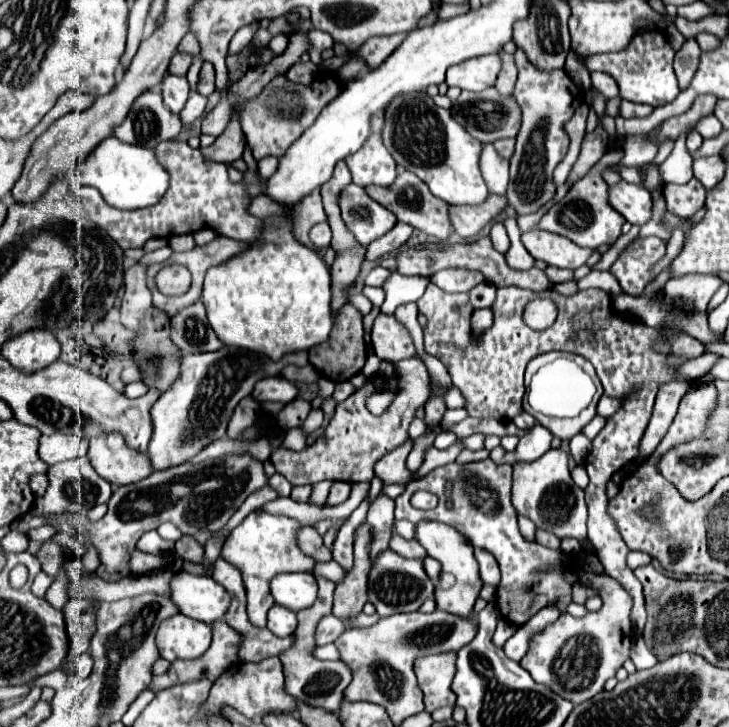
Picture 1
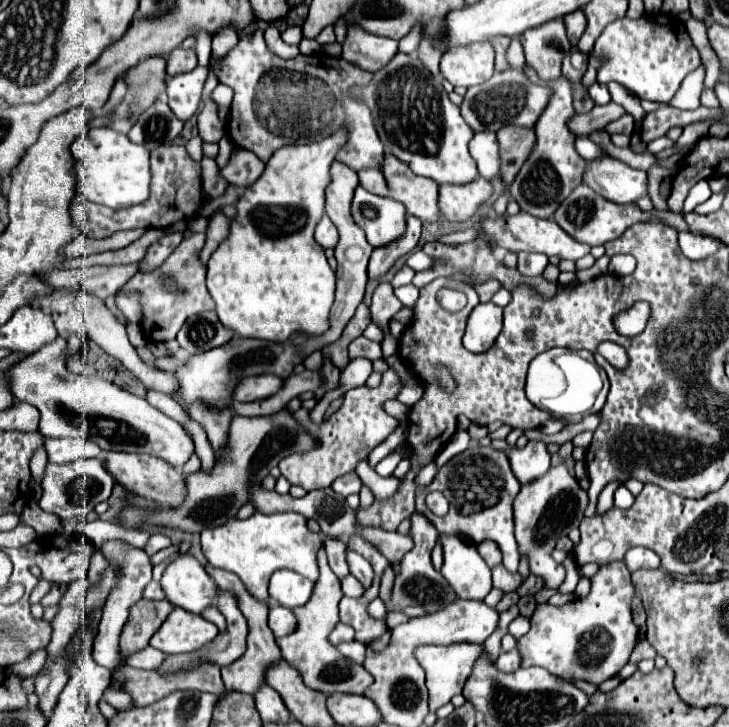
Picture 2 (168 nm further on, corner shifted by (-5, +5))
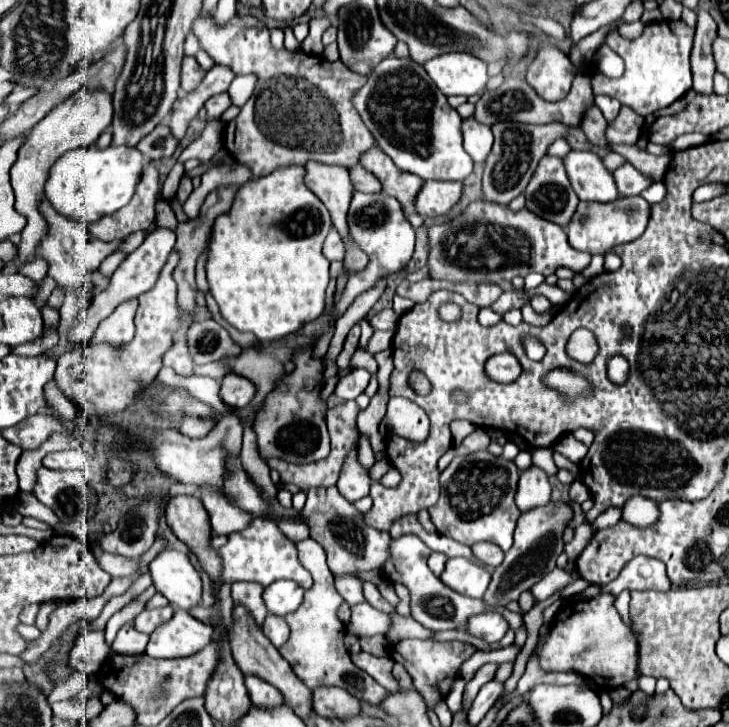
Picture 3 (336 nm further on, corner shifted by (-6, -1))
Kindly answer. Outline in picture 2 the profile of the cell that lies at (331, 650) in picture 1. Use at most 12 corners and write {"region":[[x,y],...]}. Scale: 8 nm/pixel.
{"region":[[339,643],[341,655],[363,663],[363,643]]}

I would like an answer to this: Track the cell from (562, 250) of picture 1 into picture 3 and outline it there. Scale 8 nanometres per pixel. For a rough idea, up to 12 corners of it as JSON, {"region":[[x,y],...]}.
{"region":[[472,201],[428,229],[428,277],[502,283],[590,255],[528,209]]}

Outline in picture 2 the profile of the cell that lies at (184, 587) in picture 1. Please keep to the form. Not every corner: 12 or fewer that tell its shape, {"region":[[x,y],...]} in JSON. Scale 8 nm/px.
{"region":[[191,555],[175,559],[161,587],[195,615],[211,607],[219,585]]}

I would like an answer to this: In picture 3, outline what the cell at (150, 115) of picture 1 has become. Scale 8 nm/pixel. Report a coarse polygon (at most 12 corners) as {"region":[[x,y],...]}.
{"region":[[166,125],[146,135],[138,149],[144,159],[160,161],[176,151]]}

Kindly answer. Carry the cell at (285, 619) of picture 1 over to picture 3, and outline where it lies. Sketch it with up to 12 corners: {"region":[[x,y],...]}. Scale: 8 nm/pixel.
{"region":[[266,615],[262,631],[274,647],[288,641],[290,629],[278,615]]}

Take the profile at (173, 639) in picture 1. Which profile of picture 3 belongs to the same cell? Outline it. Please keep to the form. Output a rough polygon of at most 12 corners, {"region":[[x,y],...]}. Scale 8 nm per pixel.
{"region":[[178,609],[154,629],[146,653],[188,657],[212,641],[214,629]]}

